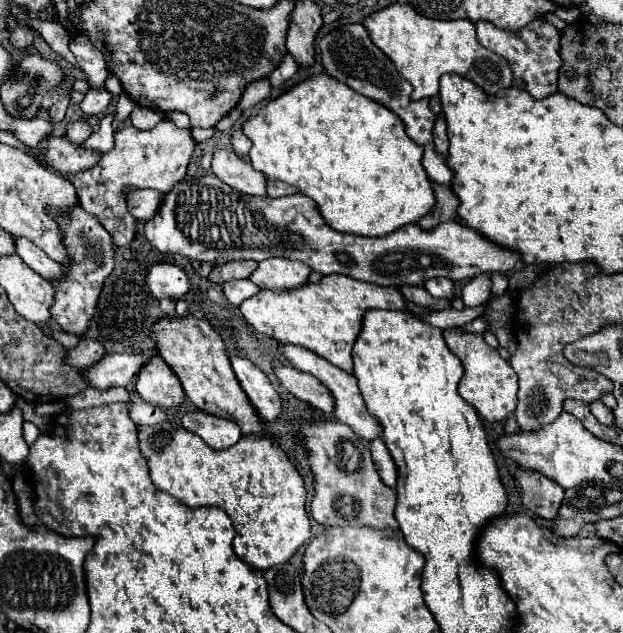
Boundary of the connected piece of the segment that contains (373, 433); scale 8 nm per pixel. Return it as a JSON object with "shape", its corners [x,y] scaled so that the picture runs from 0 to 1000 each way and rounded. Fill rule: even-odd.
{"shape":[[[457,543],[457,547],[454,547],[454,559],[457,559],[457,566],[464,569],[464,575],[467,575],[470,581],[477,581],[477,585],[483,585],[483,588],[502,591],[506,597],[512,597],[512,600],[531,616],[531,622],[535,622],[535,629],[538,629],[538,657],[541,657],[547,667],[554,667],[557,673],[563,673],[563,679],[567,679],[576,692],[586,692],[586,695],[596,698],[596,695],[602,695],[602,692],[612,689],[612,682],[615,682],[615,679],[612,679],[612,670],[605,667],[602,657],[596,657],[596,654],[589,651],[589,641],[586,641],[583,626],[579,626],[573,597],[570,597],[567,591],[560,591],[560,588],[547,585],[547,581],[538,581],[538,578],[528,575],[522,566],[506,562],[502,556],[496,556],[496,553],[490,553],[490,550],[480,550],[480,547],[470,547],[470,543]]]}

